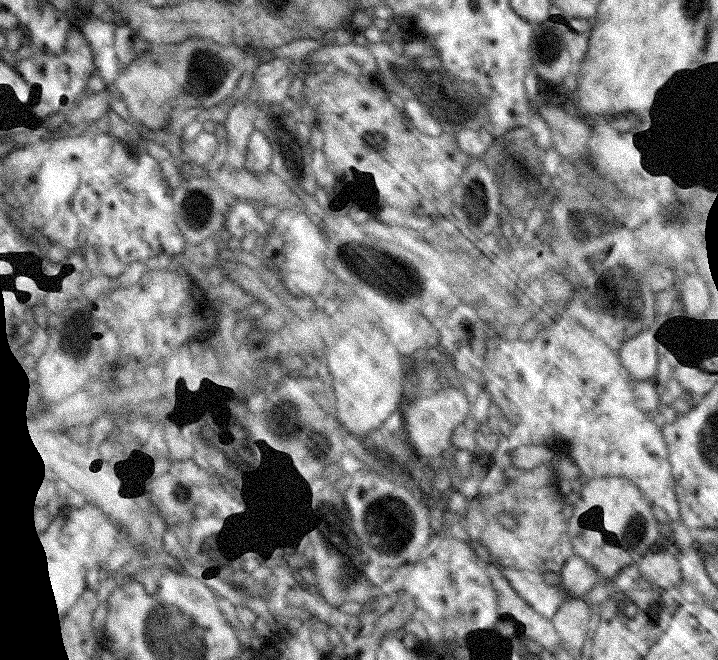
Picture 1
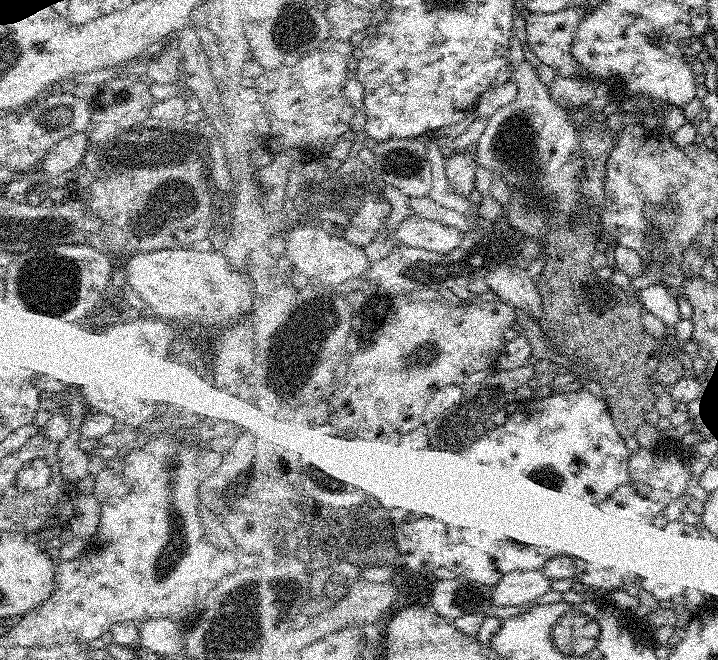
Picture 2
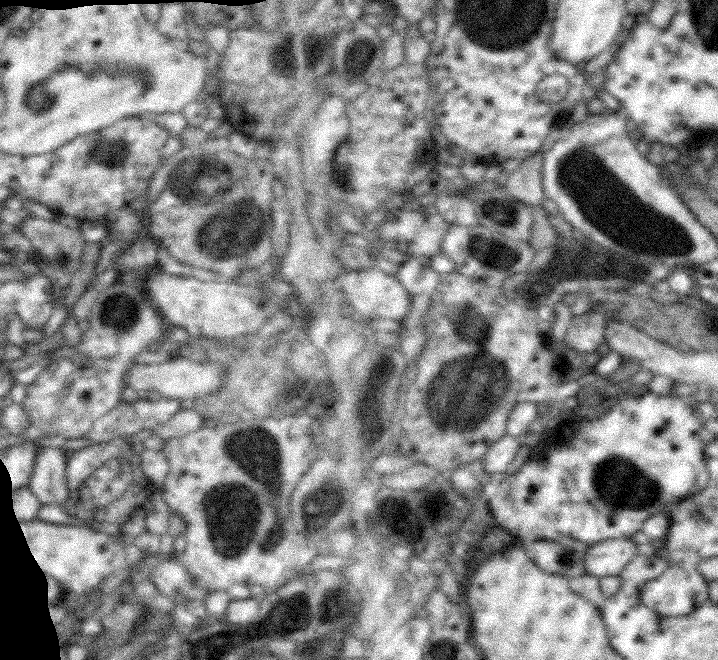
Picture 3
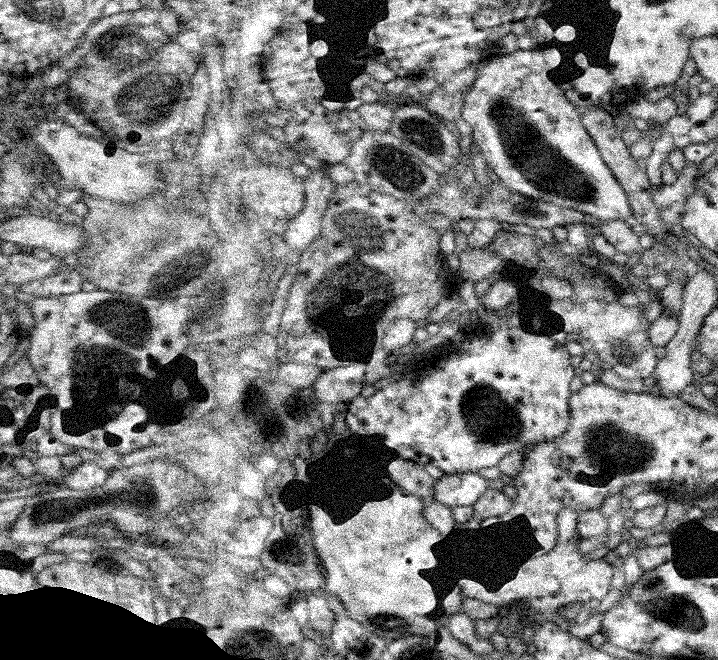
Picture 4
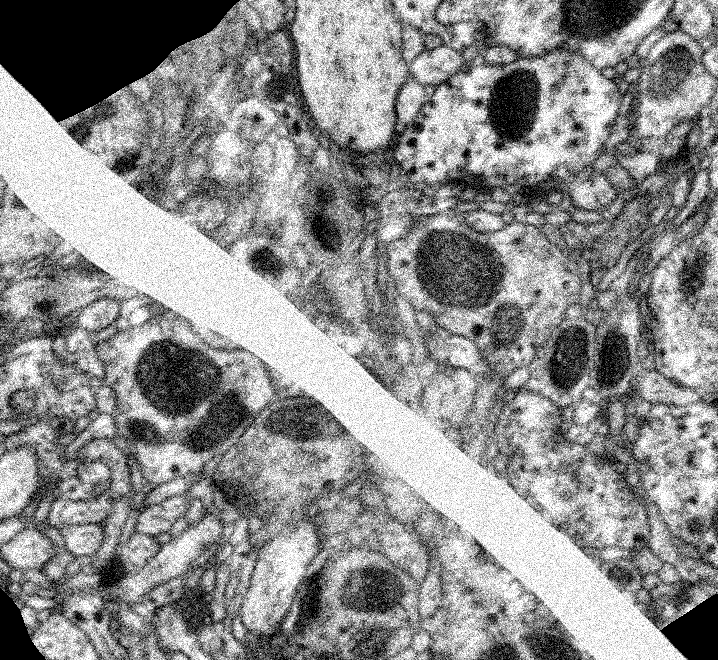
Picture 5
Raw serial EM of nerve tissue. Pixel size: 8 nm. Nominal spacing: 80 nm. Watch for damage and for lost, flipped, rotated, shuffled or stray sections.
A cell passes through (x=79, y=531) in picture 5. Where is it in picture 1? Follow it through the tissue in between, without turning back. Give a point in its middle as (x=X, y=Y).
(x=578, y=579)

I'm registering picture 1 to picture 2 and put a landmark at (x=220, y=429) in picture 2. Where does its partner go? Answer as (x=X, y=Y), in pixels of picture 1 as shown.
(x=457, y=326)

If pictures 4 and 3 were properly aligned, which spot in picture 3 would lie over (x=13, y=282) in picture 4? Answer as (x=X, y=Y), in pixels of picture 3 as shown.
(x=129, y=432)

